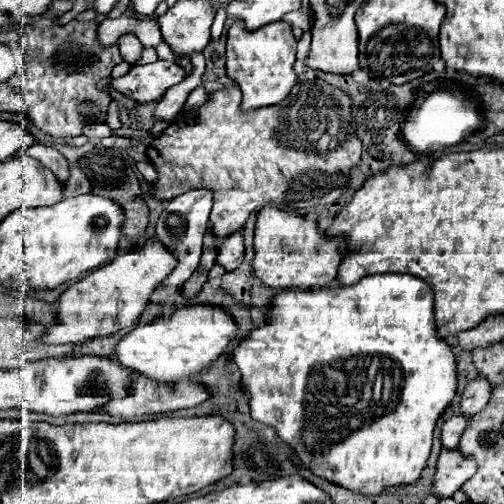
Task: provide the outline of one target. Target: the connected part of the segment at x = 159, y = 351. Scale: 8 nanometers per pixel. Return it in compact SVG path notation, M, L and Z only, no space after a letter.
M187 304L187 306L179 306L169 318L159 316L155 318L151 324L145 326L137 326L133 332L129 332L115 348L115 356L119 358L119 362L139 374L145 374L153 380L159 382L179 382L183 378L195 378L199 376L203 370L211 368L213 362L227 350L229 342L235 340L239 326L235 324L233 316L229 314L229 310L225 306L217 306L217 304Z

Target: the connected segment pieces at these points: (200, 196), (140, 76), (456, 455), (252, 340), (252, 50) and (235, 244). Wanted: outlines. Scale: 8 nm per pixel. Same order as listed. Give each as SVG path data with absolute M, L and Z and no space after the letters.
M195 188L189 190L181 196L177 196L175 200L165 202L165 210L161 212L159 220L157 220L157 238L175 252L177 256L177 266L173 268L173 272L167 276L167 280L163 280L165 286L169 288L179 288L181 284L185 284L185 280L197 270L199 266L199 258L201 258L201 246L203 246L203 236L209 228L209 214L213 208L213 192L209 192L207 188Z
M157 60L153 64L133 66L123 78L115 80L113 86L137 102L155 102L165 90L183 82L185 78L187 70L177 62Z
M443 448L433 478L433 494L439 498L451 498L453 492L457 492L469 480L469 476L473 476L475 470L477 464L473 456L463 456L459 448Z
M373 274L359 280L353 286L279 292L273 300L271 324L253 330L249 338L243 340L233 354L233 362L239 366L243 376L243 386L251 394L253 420L275 428L277 434L299 454L299 458L311 472L343 488L349 488L363 496L375 496L391 486L413 484L415 480L419 480L427 464L435 424L457 394L457 360L451 350L451 344L445 338L439 338L437 334L433 304L435 304L433 286L411 274Z
M235 20L233 26L229 28L227 34L227 76L233 78L241 92L243 92L243 110L251 110L251 108L261 108L261 106L271 106L271 104L279 104L287 92L293 88L297 74L293 70L295 64L295 48L297 48L297 40L293 36L293 26L289 22L271 22L259 30L247 30L245 24L241 20Z
M235 232L227 238L223 238L223 242L219 244L219 256L217 256L217 264L221 264L227 272L239 268L239 264L243 262L243 234Z

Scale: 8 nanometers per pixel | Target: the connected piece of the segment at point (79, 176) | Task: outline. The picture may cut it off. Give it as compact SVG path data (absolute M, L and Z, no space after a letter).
M75 164L71 166L71 178L65 184L65 196L79 196L79 194L89 194L91 192L91 182L87 180L85 172Z

